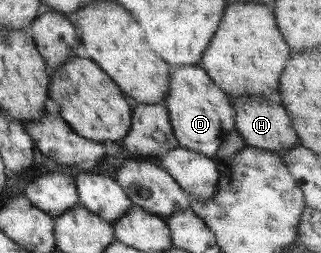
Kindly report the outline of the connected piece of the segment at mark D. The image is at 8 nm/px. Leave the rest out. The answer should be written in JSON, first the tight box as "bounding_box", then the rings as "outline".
{"bounding_box":[161,66,234,159],"outline":[[[198,66],[170,68],[168,92],[161,104],[167,111],[178,145],[205,157],[213,159],[224,136],[234,129],[234,111],[229,97]]]}

